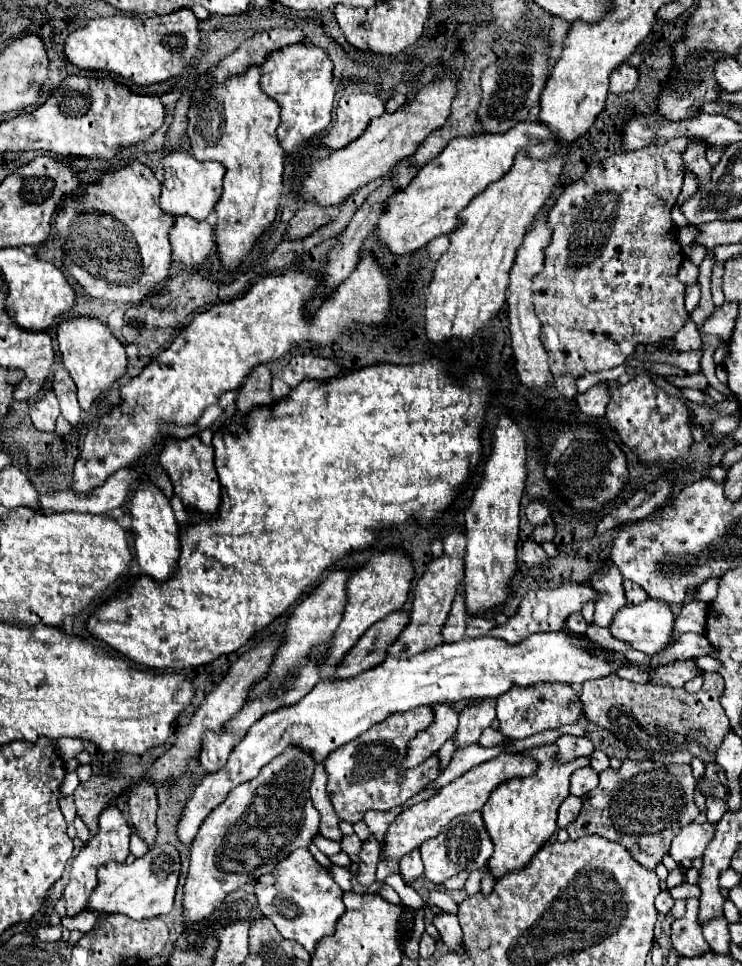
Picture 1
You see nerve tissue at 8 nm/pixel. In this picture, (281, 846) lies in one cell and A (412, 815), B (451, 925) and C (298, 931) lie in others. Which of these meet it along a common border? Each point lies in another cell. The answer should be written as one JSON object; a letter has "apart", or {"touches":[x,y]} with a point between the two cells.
{"A":"apart","B":"apart","C":{"touches":[279,861]}}

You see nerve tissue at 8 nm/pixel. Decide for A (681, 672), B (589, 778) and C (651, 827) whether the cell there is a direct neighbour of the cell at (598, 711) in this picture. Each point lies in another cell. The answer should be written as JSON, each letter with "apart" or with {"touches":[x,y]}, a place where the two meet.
{"A":{"touches":[663,686]},"B":"apart","C":{"touches":[663,763]}}

